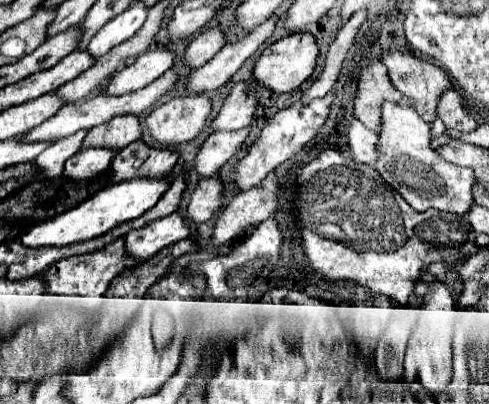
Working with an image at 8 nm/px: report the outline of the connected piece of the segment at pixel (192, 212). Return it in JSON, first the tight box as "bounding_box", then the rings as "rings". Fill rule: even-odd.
{"bounding_box":[187,178,221,222],"rings":[[[203,178],[191,194],[191,204],[187,206],[187,218],[193,222],[209,220],[221,206],[221,180],[219,178]]]}

